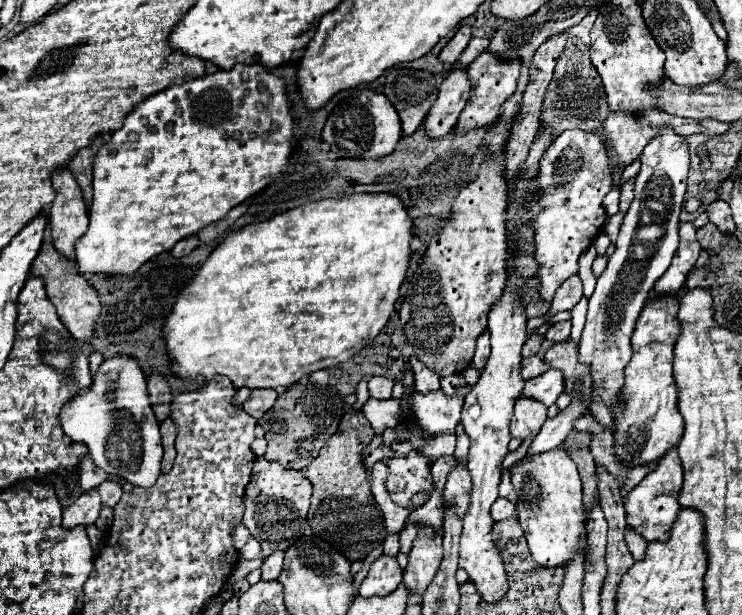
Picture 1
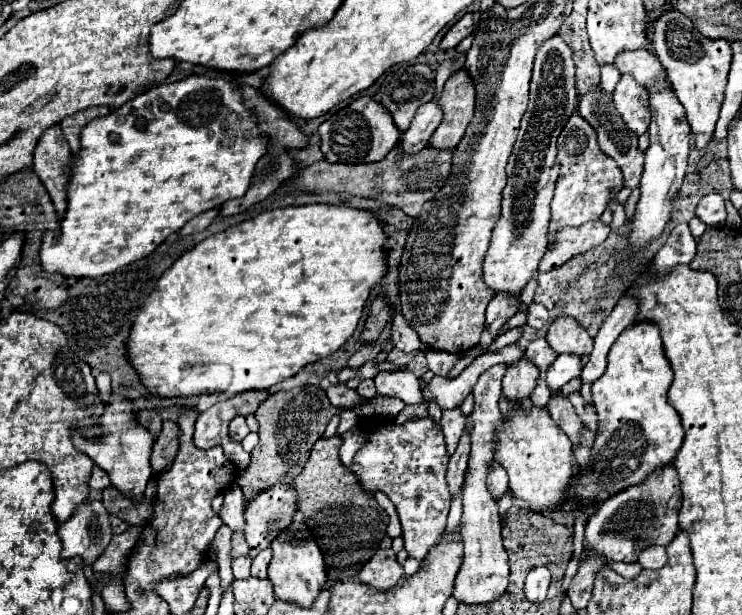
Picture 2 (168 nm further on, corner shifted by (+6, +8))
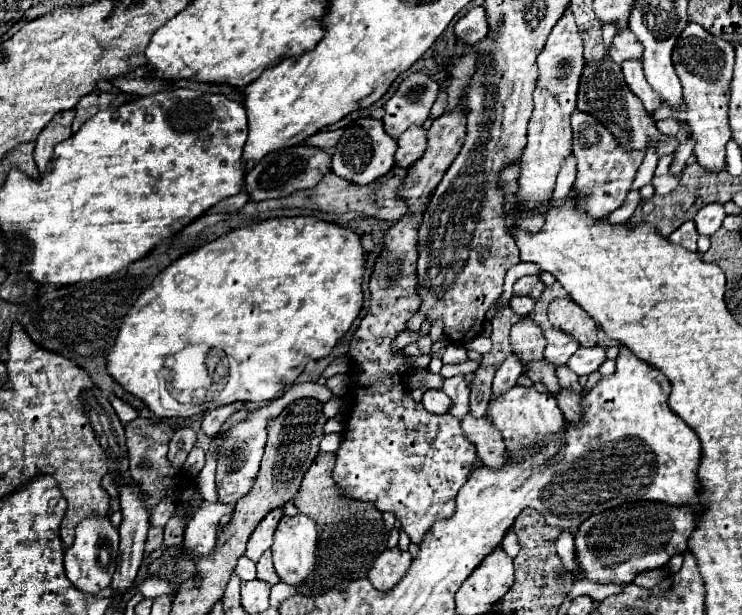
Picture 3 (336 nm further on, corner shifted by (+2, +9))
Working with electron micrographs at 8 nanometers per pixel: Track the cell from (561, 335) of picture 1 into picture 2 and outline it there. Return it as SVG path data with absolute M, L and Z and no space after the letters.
M532 302L532 304L526 308L526 324L528 324L530 328L540 330L546 322L548 322L548 310L544 308L544 304Z

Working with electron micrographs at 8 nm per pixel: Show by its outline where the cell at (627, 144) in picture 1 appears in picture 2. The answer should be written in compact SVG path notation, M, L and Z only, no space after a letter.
M624 74L616 84L614 104L632 132L644 134L648 130L648 124L650 124L648 92L632 76Z

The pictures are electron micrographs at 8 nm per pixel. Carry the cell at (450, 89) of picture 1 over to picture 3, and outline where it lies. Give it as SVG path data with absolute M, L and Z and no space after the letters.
M408 127L408 131L404 131L398 137L398 151L396 151L394 161L400 167L410 167L416 159L420 159L424 149L426 149L426 129Z

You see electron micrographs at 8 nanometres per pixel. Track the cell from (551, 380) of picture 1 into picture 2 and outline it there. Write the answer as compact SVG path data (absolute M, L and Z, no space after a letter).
M560 354L556 362L546 372L546 382L550 390L558 390L564 384L568 384L572 378L578 378L582 374L582 360L574 354Z

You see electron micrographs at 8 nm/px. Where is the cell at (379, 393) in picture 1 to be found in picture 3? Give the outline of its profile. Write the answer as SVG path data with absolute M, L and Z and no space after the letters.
M426 389L422 395L422 405L430 413L446 413L450 409L450 399L438 389Z

